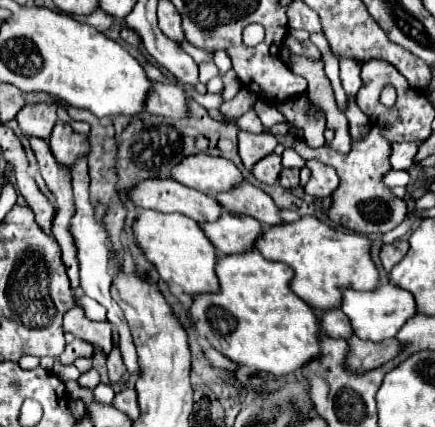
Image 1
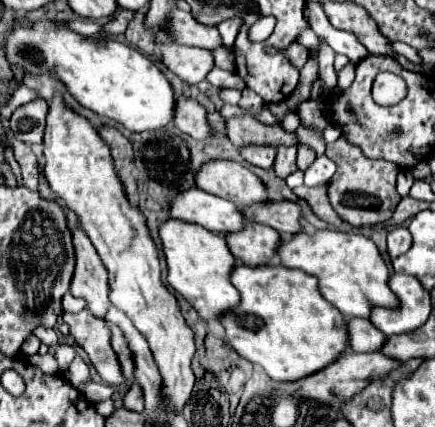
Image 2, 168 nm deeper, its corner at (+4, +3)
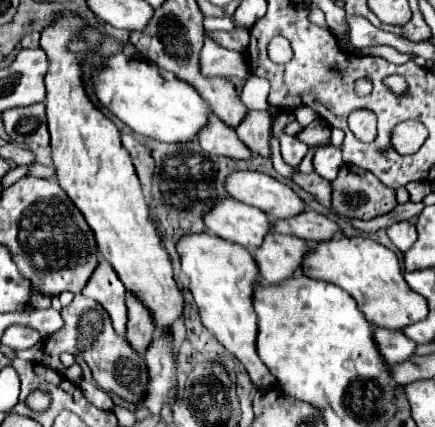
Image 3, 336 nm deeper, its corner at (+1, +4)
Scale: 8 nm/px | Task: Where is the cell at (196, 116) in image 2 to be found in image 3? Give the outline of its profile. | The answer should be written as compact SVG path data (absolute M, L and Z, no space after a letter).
M210 114L208 124L198 132L198 144L208 154L230 156L230 158L250 158L250 150L238 140L234 128L226 126L216 114Z

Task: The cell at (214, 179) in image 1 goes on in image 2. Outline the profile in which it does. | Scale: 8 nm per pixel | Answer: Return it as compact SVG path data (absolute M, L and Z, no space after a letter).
M229 159L205 163L197 173L197 187L235 203L239 209L271 201L265 183L241 163Z

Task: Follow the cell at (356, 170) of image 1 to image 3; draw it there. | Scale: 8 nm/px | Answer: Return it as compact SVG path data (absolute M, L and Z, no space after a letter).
M342 168L332 182L332 206L344 218L370 220L392 212L396 204L396 190L378 182L370 172Z

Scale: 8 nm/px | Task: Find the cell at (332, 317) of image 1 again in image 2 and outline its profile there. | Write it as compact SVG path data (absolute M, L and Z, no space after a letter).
M351 319L347 321L349 335L351 335L351 347L355 353L377 353L383 349L387 335L383 335L377 327L373 327L367 319Z

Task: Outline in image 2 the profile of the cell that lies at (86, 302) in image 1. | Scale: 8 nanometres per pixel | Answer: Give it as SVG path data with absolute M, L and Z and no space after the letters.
M67 292L62 297L62 307L64 311L78 313L87 307L87 302L84 299L74 297L70 292Z

